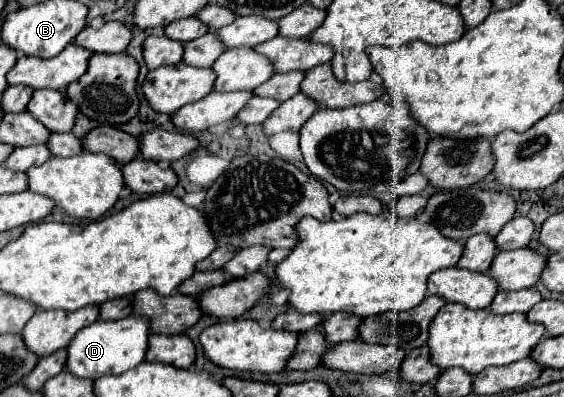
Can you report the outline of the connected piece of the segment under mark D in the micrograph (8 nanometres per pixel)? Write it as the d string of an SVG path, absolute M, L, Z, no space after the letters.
M128 316L124 320L100 322L82 328L70 340L66 352L66 370L76 378L102 378L110 374L124 374L144 362L144 354L148 348L148 322L142 316Z

